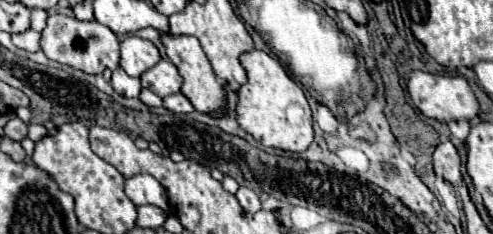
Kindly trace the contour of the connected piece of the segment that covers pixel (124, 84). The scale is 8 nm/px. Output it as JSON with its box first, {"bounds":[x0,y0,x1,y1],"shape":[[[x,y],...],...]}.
{"bounds":[110,67,142,97],"shape":[[[116,67],[112,71],[112,81],[110,85],[114,87],[116,93],[124,95],[124,97],[138,97],[140,91],[142,91],[142,85],[140,85],[140,79],[134,79],[130,77],[122,67]]]}

